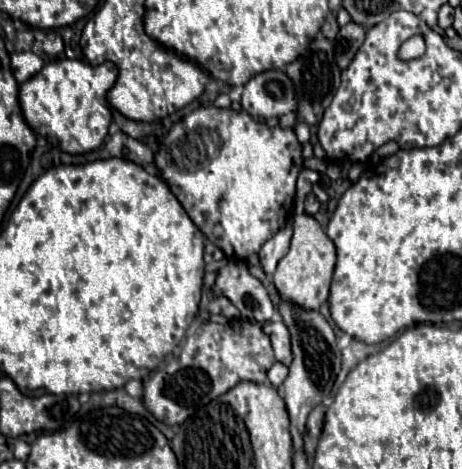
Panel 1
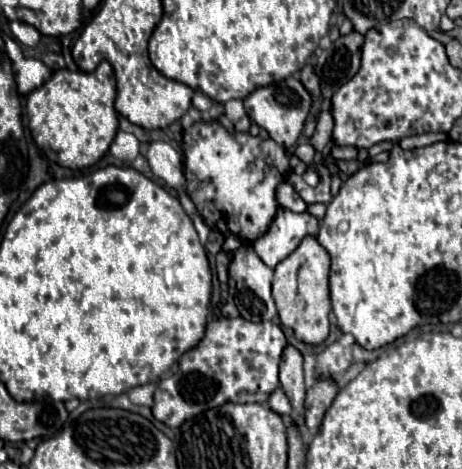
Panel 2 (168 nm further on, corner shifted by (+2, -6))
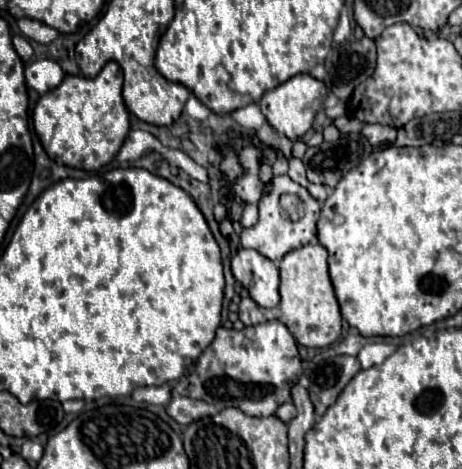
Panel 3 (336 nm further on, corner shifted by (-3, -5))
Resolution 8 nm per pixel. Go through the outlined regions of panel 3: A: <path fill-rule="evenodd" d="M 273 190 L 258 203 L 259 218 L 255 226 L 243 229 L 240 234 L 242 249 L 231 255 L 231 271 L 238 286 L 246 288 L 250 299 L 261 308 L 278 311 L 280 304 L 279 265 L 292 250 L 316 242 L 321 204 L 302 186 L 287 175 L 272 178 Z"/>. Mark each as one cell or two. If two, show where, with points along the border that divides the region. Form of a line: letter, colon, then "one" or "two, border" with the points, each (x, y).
A: two, border (242, 247), (255, 249), (277, 264)

